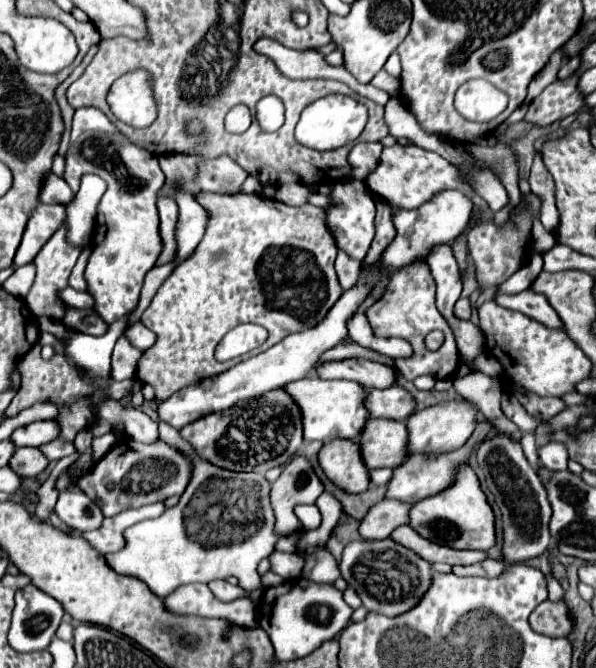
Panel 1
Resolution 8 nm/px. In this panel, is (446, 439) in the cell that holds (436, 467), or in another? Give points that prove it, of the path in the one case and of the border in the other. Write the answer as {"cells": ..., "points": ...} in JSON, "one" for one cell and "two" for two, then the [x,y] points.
{"cells":"two","points":[[407,457],[411,455],[440,457],[442,454],[449,454],[454,452],[454,450],[459,450],[474,433],[477,423]]}

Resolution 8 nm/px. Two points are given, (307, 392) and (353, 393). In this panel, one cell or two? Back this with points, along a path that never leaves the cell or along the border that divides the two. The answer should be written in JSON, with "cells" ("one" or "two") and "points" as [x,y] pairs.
{"cells":"one","points":[[330,395]]}

